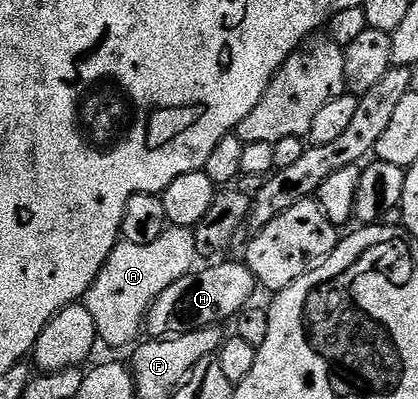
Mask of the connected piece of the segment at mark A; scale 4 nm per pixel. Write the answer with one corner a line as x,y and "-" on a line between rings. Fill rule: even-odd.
167,227
160,239
147,245
119,240
84,298
88,315
96,319
99,342
103,346
133,346
139,340
138,332
143,332
144,318
154,301
164,290
172,287
176,279
191,272
195,268
194,261
198,260
193,229

